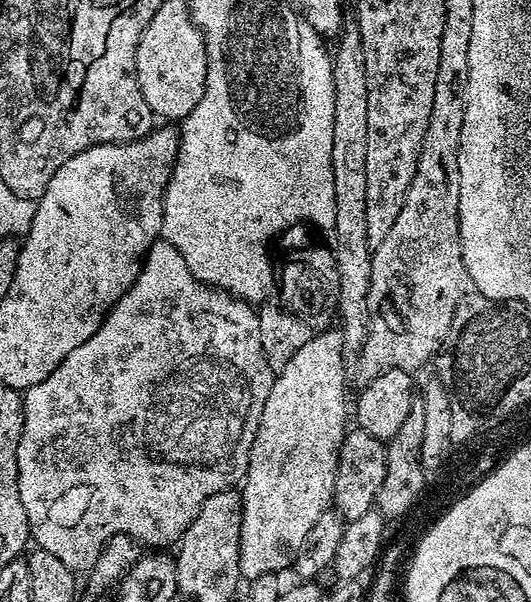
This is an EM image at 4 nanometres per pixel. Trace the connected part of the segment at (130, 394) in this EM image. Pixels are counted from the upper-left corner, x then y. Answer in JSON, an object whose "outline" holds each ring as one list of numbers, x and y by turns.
{"outline":[[162,241,152,243,151,248,141,260,139,276,133,281,133,285,129,285,127,292,111,306,111,311,103,319,97,333,93,333,93,337,89,337,89,341,77,345,77,349,73,349,73,353,69,353,69,357,65,357,65,361,61,361,61,365,57,365,57,369,53,369,53,373,49,373,49,377,45,377,45,381,41,381,22,392,23,428,21,429,21,441,17,445,17,485,21,493,21,505,25,505,25,517,29,521,34,546,45,553,53,553,53,557,58,557,65,565,69,565,71,571,87,573,97,565,97,557,102,553,103,546,109,541,109,537,114,535,133,537,147,549,167,549,170,548,167,547,170,543,171,546,178,544,179,540,183,538,185,529,189,529,193,517,197,517,197,513,201,513,201,505,205,505,205,501,209,501,209,497,213,497,213,493,229,491,242,484,249,465,249,453,253,449,253,437,257,437,257,429,261,421,261,409,265,409,265,397,269,397,269,389,273,385,275,377,276,372,271,370,269,361,265,361,265,349,261,349,261,321,259,320,258,310,243,299,230,295,228,291,223,291,220,287,213,287,209,283,203,283,195,277,189,269,189,265,185,265,185,257,181,257,181,253,177,253,177,249,173,249,173,245]]}

